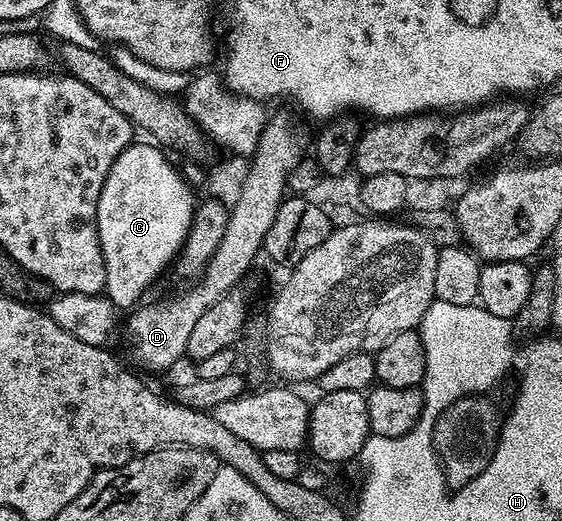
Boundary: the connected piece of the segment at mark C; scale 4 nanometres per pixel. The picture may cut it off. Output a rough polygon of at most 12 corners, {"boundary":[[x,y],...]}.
{"boundary":[[132,142],[97,203],[104,295],[133,309],[196,207],[161,147]]}

